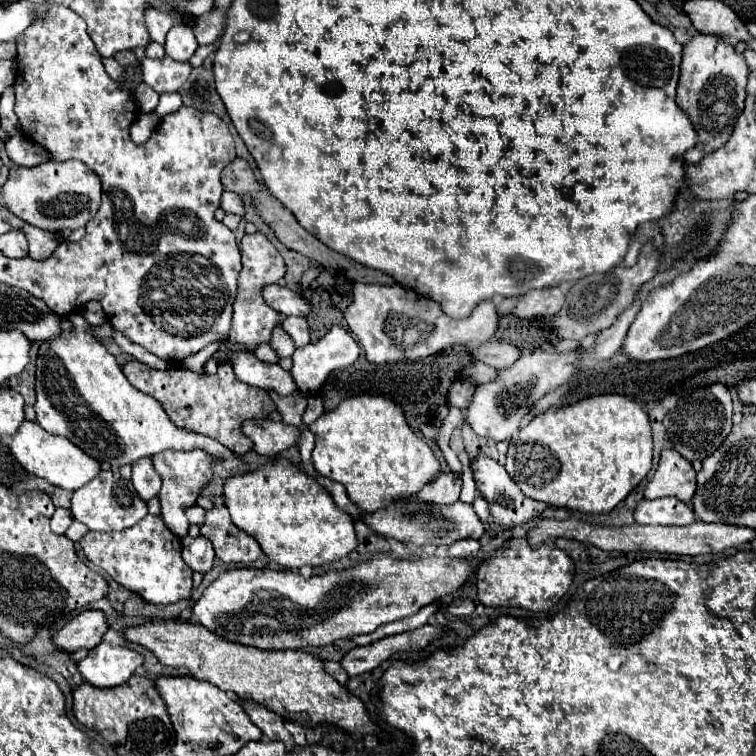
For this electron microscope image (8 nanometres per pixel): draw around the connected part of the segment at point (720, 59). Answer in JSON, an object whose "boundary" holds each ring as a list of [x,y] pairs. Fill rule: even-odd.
{"boundary":[[[696,34],[682,46],[682,64],[680,64],[680,82],[678,82],[678,106],[690,116],[700,142],[684,154],[686,162],[700,162],[706,154],[714,152],[718,146],[726,144],[730,130],[744,110],[744,88],[748,80],[748,66],[742,54],[734,46],[726,44],[720,36],[714,34]]]}

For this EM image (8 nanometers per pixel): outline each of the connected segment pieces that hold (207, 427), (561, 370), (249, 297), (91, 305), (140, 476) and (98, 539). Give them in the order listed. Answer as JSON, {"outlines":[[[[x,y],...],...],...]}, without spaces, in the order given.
{"outlines":[[[[128,360],[122,364],[122,372],[134,388],[138,388],[144,394],[152,392],[152,396],[162,404],[162,408],[168,412],[170,420],[178,428],[210,436],[224,444],[236,456],[244,456],[254,446],[250,438],[244,436],[242,422],[264,420],[276,410],[268,392],[240,382],[228,362],[220,364],[216,374],[198,374],[186,368],[156,370],[138,360]]],[[[636,294],[634,302],[616,318],[616,322],[602,330],[596,336],[596,342],[592,348],[584,352],[568,352],[568,354],[548,354],[548,352],[534,352],[534,354],[522,354],[522,358],[508,370],[500,370],[500,376],[496,382],[476,386],[474,400],[466,410],[466,422],[472,426],[472,430],[480,436],[490,436],[496,442],[500,440],[512,440],[512,436],[532,418],[530,408],[536,400],[540,400],[550,388],[558,388],[560,384],[568,382],[570,376],[578,370],[592,368],[600,360],[608,360],[612,354],[618,352],[622,346],[626,332],[636,318],[640,310],[640,298]]],[[[260,232],[246,234],[240,242],[240,254],[242,254],[242,272],[238,276],[238,292],[234,300],[234,314],[232,314],[232,326],[228,336],[222,340],[222,344],[240,344],[246,352],[254,352],[258,344],[270,344],[272,330],[282,324],[282,318],[276,310],[272,310],[264,298],[262,288],[268,284],[278,284],[286,274],[286,264],[278,250],[268,242],[268,238]]],[[[96,300],[88,302],[88,304],[82,308],[82,314],[84,314],[86,322],[88,322],[88,324],[92,324],[92,326],[100,326],[100,324],[104,324],[104,322],[108,320],[108,318],[106,318],[104,308],[102,308],[102,306],[100,306],[100,302],[96,302]]],[[[142,458],[132,464],[132,484],[144,502],[148,502],[160,492],[160,478],[150,458]]],[[[148,514],[142,522],[122,532],[86,532],[80,544],[90,562],[150,604],[174,604],[192,596],[194,570],[180,556],[182,540],[166,528],[160,516]]]]}

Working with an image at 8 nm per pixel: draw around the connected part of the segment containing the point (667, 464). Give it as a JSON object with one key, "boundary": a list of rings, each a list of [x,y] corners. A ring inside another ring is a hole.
{"boundary":[[[662,450],[660,466],[644,490],[646,500],[674,496],[680,502],[690,502],[696,492],[696,472],[690,462],[678,456],[676,450]]]}

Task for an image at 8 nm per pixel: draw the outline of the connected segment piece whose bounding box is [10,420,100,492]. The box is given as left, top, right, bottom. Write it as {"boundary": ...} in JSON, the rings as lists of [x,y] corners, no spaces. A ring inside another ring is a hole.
{"boundary":[[[24,420],[24,424],[18,428],[18,434],[14,434],[10,450],[16,456],[16,460],[24,466],[26,472],[48,480],[52,486],[60,486],[72,492],[82,488],[86,482],[90,482],[100,472],[100,462],[96,462],[94,458],[78,450],[78,446],[74,446],[68,438],[52,436],[42,426],[38,426],[36,422],[28,422],[28,420]]]}

